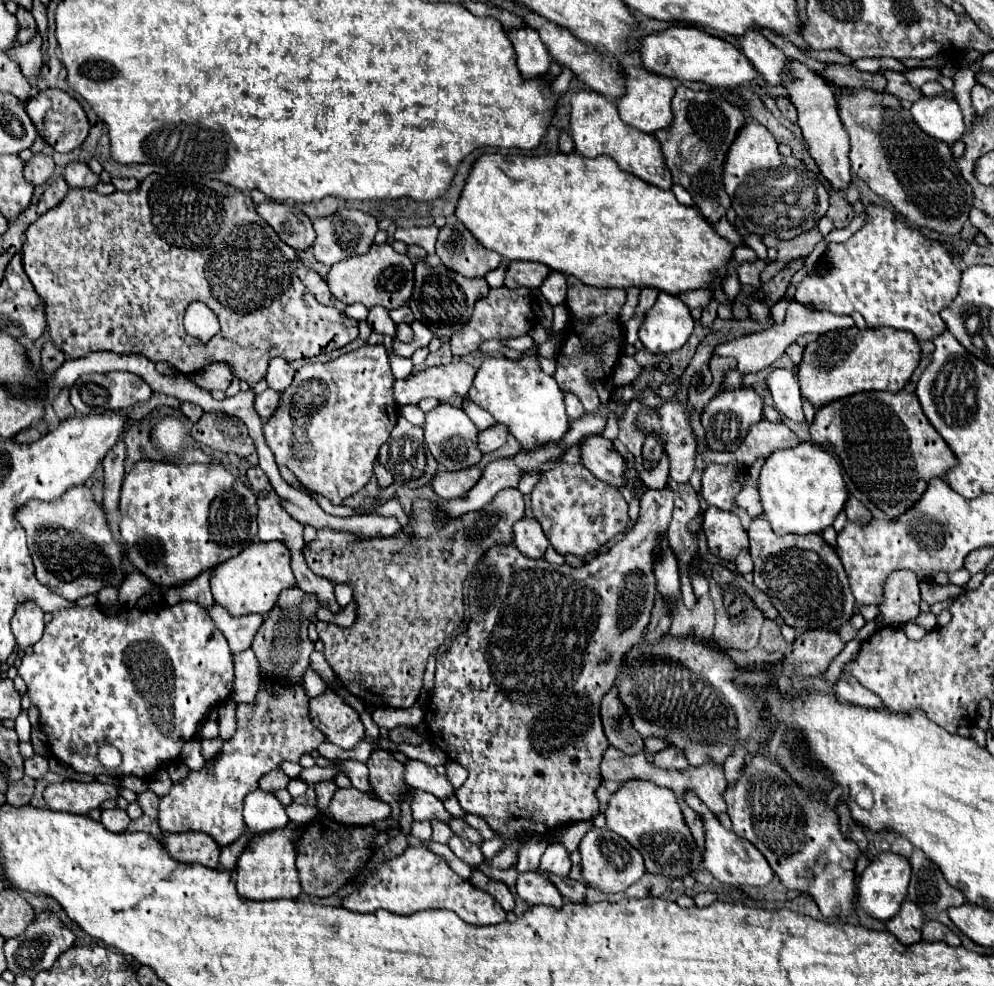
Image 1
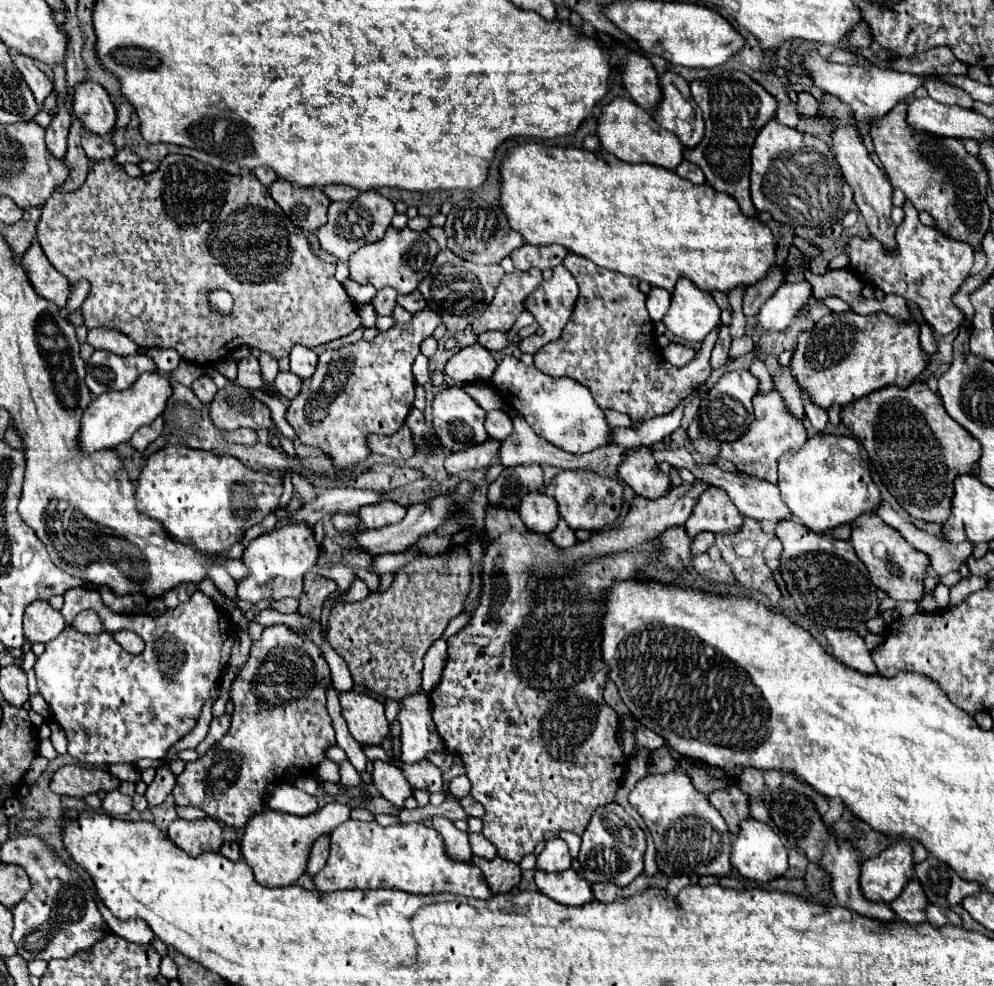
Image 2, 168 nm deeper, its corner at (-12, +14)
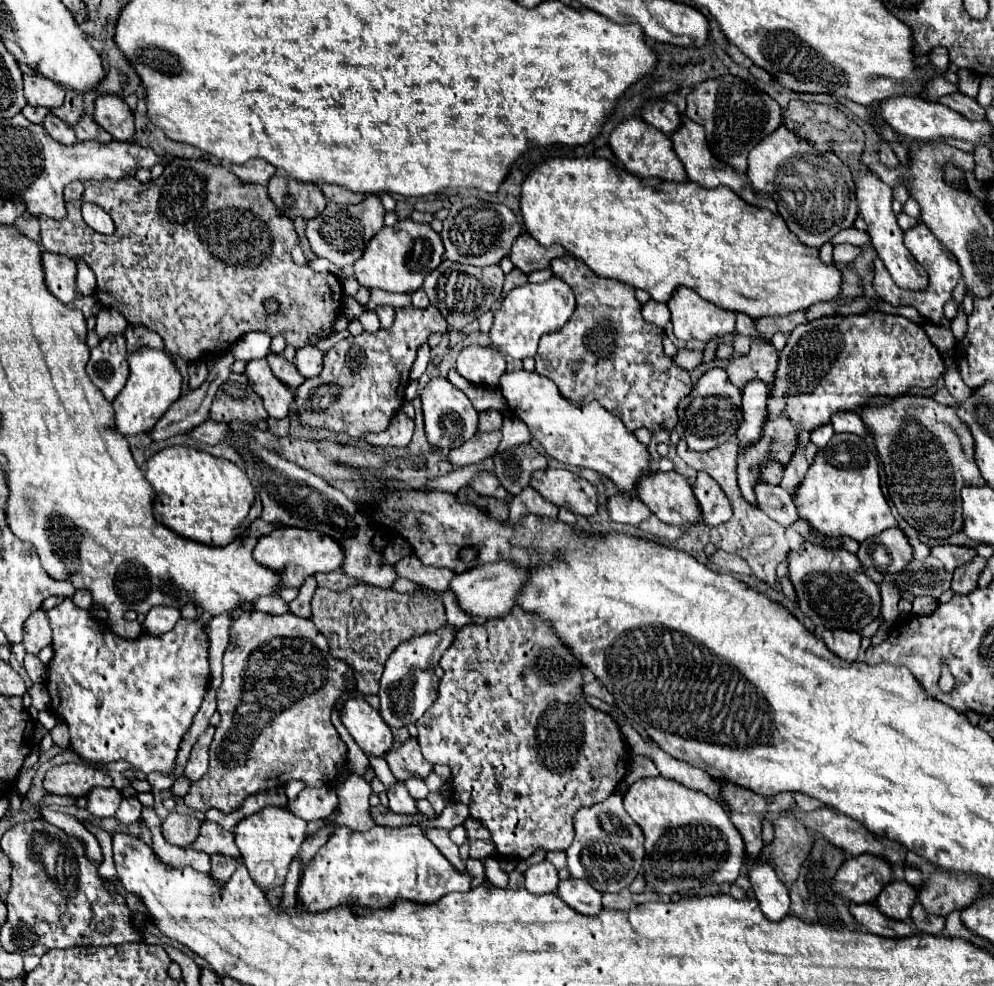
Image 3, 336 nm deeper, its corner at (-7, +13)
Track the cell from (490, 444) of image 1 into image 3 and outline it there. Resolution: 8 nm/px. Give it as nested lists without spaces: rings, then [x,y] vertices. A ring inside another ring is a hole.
[[[485,410],[479,412],[479,432],[493,432],[493,430],[501,430],[501,414],[497,410]]]

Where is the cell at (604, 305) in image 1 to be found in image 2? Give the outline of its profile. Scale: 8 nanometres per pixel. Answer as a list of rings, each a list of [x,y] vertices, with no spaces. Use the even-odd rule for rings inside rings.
[[[568,253],[562,265],[578,281],[580,295],[560,339],[544,345],[534,355],[534,365],[540,371],[580,381],[590,389],[596,405],[626,413],[634,421],[670,413],[680,399],[688,397],[694,387],[710,377],[710,351],[714,349],[722,323],[706,337],[702,349],[686,367],[674,367],[664,361],[656,345],[652,321],[644,307],[646,295],[638,289],[634,277],[602,269],[576,253]]]

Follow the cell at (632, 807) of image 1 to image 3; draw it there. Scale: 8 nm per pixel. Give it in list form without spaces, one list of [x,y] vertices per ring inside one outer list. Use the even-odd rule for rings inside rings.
[[[657,776],[637,780],[629,786],[623,804],[627,814],[645,834],[643,876],[653,892],[671,896],[675,892],[699,888],[707,882],[731,884],[737,880],[745,862],[745,842],[729,814],[715,800],[675,780]]]

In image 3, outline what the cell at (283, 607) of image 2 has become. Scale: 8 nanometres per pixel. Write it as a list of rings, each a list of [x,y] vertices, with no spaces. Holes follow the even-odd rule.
[[[309,576],[305,582],[303,582],[303,588],[299,590],[299,596],[289,604],[291,606],[291,612],[301,616],[301,618],[311,618],[311,598],[313,598],[313,592],[317,588],[317,582],[313,576]]]

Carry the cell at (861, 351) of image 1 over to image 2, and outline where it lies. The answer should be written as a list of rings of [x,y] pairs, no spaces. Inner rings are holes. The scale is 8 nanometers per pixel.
[[[854,311],[830,313],[798,337],[792,373],[822,409],[834,403],[848,405],[888,385],[908,387],[928,363],[918,335],[920,331],[914,321],[896,319],[884,311],[872,315],[858,315]]]

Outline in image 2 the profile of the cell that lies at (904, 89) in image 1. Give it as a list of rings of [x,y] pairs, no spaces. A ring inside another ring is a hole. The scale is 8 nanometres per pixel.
[[[930,75],[928,81],[924,81],[924,87],[926,87],[928,95],[940,103],[972,109],[972,97],[968,97],[968,93],[964,93],[962,89],[956,89],[954,85],[948,85],[946,81],[940,81],[938,77]]]

